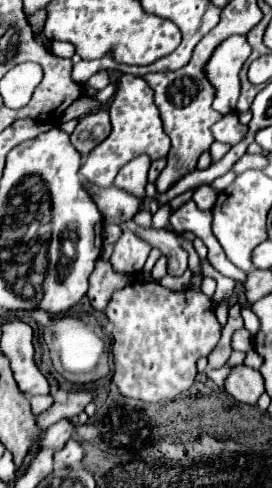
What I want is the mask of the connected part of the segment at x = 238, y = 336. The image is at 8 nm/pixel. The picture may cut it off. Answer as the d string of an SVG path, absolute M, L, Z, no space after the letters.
M240 328L236 334L234 334L234 338L232 338L232 348L234 350L242 350L242 352L250 352L252 348L254 348L254 338L252 338L252 334L246 330L246 328Z

